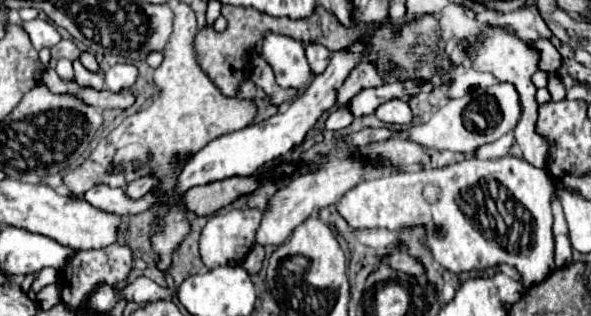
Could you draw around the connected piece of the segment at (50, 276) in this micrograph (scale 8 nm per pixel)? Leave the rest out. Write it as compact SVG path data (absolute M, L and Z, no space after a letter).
M48 267L41 270L37 275L35 281L31 285L31 289L38 293L43 287L57 282L58 271L54 268Z

